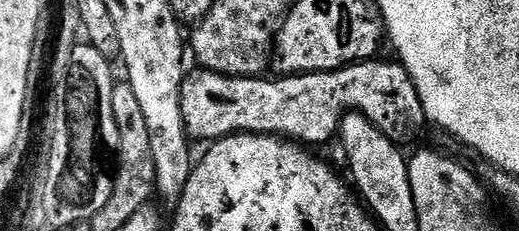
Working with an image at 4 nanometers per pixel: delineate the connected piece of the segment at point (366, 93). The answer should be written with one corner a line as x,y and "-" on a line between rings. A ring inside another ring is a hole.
372,59
369,61
361,61
353,65
347,65
343,69
335,69
332,73
300,73
298,75
279,75
276,81
263,81
262,76
258,77
229,77
226,73
210,73
208,69
200,68
199,73
188,72
183,79
183,89
179,92
181,99
181,115
183,116
183,127
187,131
188,138
199,141
207,141
206,143
214,143
222,138
241,133
253,133
256,135
278,135
283,139
290,139
295,143
302,143
304,146
323,145
330,137
334,138
339,132
339,124
343,122
343,116
346,113
363,113
365,116
380,129
386,137
396,143
404,143
403,141
411,141
419,132
422,131
423,125
428,124
425,111
421,107
421,95
417,95
417,87
413,83
413,79
409,75
409,71
398,60
379,61
380,59

